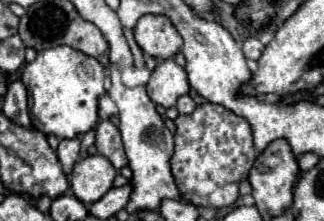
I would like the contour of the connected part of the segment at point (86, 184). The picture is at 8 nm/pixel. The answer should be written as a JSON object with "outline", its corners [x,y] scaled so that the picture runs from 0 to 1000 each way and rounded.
{"outline":[[[272,701],[241,729],[222,765],[222,864],[253,919],[302,910],[340,846],[358,801],[352,747],[321,701]]]}

